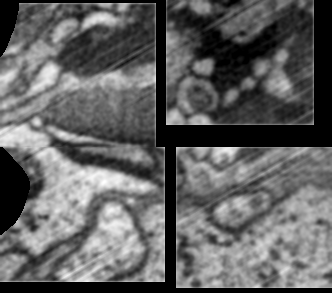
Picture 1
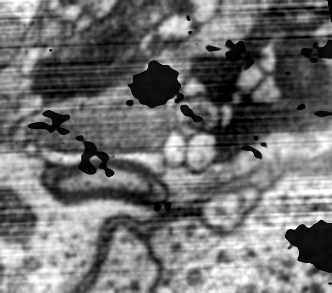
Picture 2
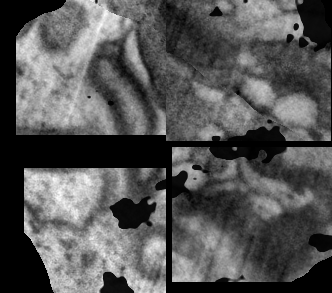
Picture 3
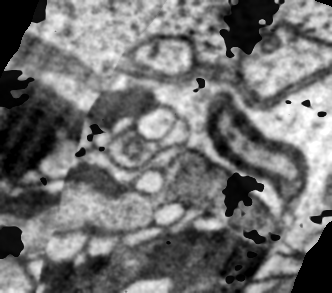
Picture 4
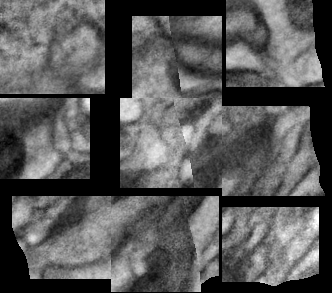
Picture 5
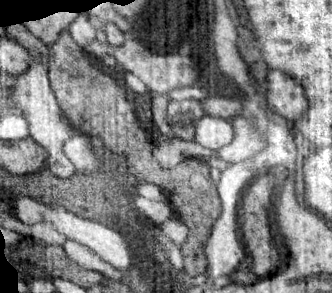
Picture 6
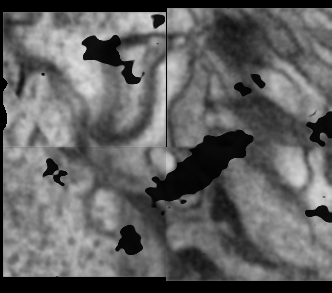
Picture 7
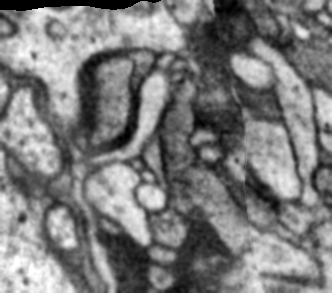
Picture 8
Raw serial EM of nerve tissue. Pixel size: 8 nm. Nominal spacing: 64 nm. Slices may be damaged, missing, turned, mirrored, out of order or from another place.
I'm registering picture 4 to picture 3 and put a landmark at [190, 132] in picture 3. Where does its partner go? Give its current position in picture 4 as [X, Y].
[167, 174]

